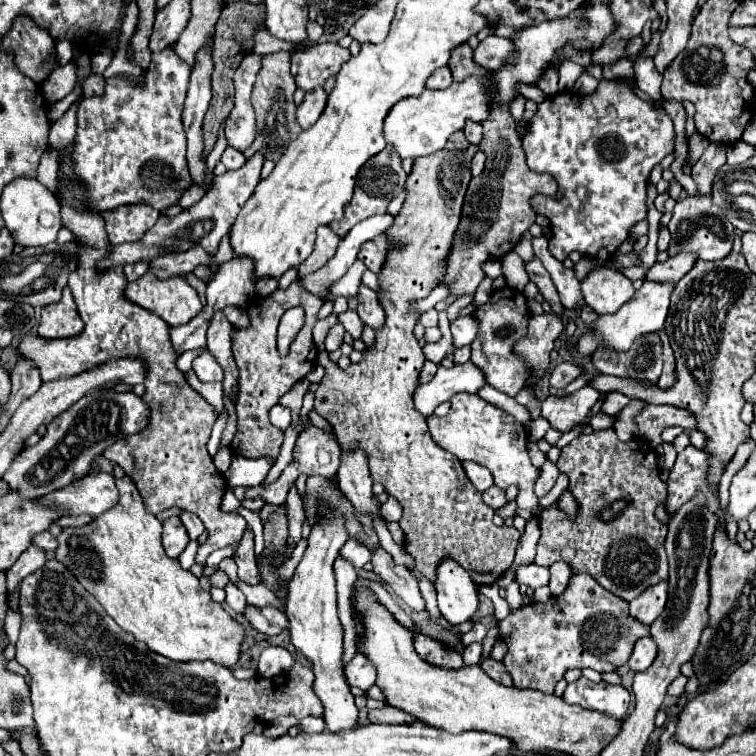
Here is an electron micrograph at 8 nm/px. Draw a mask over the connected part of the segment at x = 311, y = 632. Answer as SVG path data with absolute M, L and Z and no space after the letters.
M324 497L318 499L318 519L312 525L312 533L308 537L308 547L292 581L288 583L286 597L286 615L290 621L292 645L304 653L304 657L312 663L316 681L314 693L320 697L324 705L324 721L328 731L338 733L344 729L354 729L358 719L358 709L354 705L354 695L348 689L342 669L342 623L338 619L336 605L336 579L332 571L332 563L338 557L342 545L348 541L348 531L344 527L344 517L340 511L330 505Z

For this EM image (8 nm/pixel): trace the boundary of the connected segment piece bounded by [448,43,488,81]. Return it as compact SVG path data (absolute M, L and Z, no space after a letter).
M462 43L460 47L456 47L456 51L452 51L450 61L448 61L448 67L452 71L452 79L454 81L466 79L468 75L484 75L484 73L488 73L486 69L478 67L472 61L472 49L470 49L468 43Z

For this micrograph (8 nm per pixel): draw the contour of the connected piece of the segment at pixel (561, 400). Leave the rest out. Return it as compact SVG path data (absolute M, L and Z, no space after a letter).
M582 387L578 393L568 397L550 395L542 403L542 417L550 423L552 429L566 433L574 427L586 425L586 417L598 399L598 391L592 387Z

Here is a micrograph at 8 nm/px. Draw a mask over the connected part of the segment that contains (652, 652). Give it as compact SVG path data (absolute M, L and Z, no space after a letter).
M646 635L636 641L628 665L632 671L646 671L654 659L656 659L656 641L650 635Z

